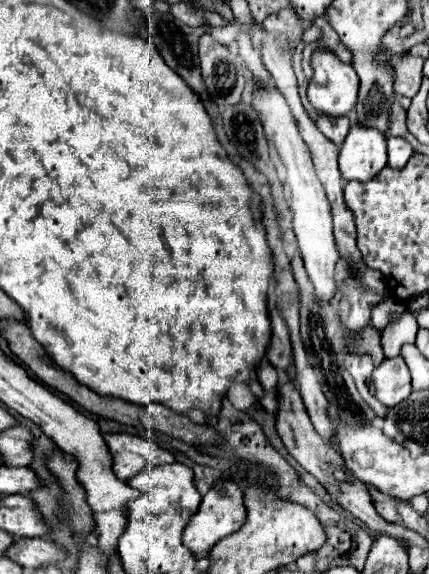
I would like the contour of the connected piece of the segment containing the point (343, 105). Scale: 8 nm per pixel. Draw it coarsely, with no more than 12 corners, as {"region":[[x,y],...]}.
{"region":[[329,48],[313,52],[311,106],[323,116],[347,116],[359,78]]}

